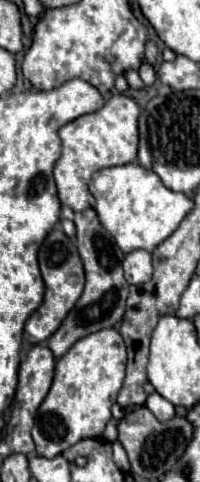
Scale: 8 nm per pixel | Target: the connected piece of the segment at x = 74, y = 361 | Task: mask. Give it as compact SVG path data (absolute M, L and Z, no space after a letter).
M102 329L80 341L56 363L54 383L44 403L38 409L32 439L40 457L56 457L74 443L88 437L104 437L104 427L110 421L110 407L116 403L124 381L126 345L116 329Z

